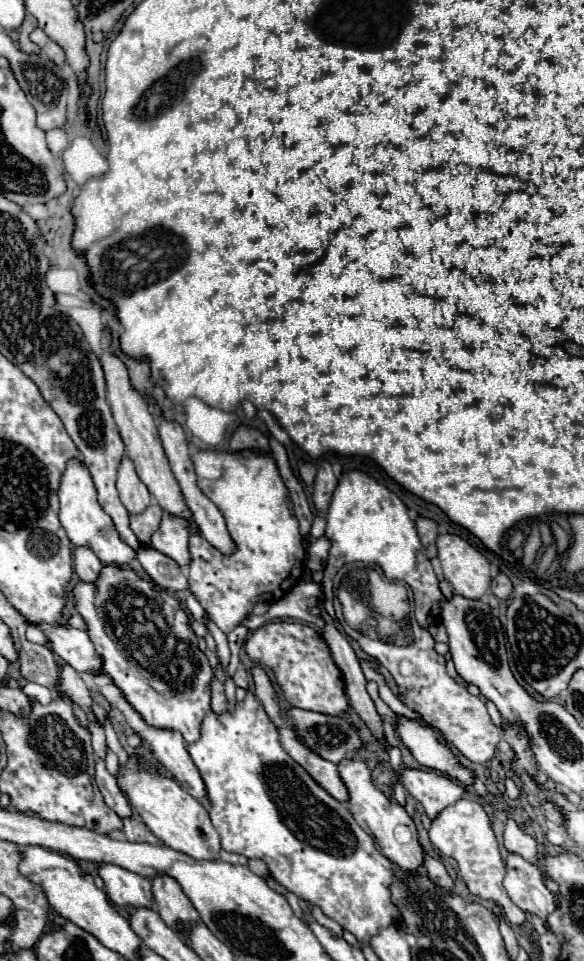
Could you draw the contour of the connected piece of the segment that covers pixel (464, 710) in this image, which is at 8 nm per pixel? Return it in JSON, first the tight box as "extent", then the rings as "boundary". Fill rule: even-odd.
{"extent":[333,586,502,762],"boundary":[[[409,586],[408,599],[411,605],[410,623],[413,626],[414,642],[410,646],[395,646],[386,644],[381,640],[370,640],[370,638],[352,630],[346,622],[342,612],[342,606],[335,596],[333,599],[337,620],[344,626],[344,632],[352,636],[360,645],[360,648],[374,658],[378,664],[390,670],[394,680],[400,686],[400,694],[404,698],[404,704],[418,712],[432,728],[440,730],[442,736],[458,748],[458,752],[468,758],[470,762],[488,762],[494,756],[494,748],[502,738],[502,732],[492,724],[486,706],[478,700],[478,696],[472,696],[464,684],[454,682],[446,674],[446,658],[436,654],[434,650],[434,638],[428,630],[422,630],[414,617],[413,592]]]}

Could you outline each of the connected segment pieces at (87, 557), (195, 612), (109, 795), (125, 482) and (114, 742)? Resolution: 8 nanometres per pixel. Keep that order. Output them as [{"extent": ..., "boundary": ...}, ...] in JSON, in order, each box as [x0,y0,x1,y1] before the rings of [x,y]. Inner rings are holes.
[{"extent":[74,548,102,584],"boundary":[[[74,548],[74,570],[82,582],[94,584],[100,578],[102,564],[90,548]]]},{"extent":[186,594,208,626],"boundary":[[[186,594],[186,610],[188,610],[188,614],[190,614],[196,622],[200,622],[200,624],[208,626],[208,620],[204,618],[204,610],[202,610],[200,602],[198,602],[192,594]]]},{"extent":[94,758,132,818],"boundary":[[[96,758],[96,772],[94,772],[94,780],[104,796],[104,802],[120,816],[120,818],[128,818],[132,816],[132,808],[128,804],[128,798],[120,792],[118,784],[116,784],[116,778],[106,770],[104,766],[104,760],[102,758]]]},{"extent":[116,458,150,514],"boundary":[[[122,458],[122,462],[120,462],[116,486],[120,492],[122,504],[126,506],[126,510],[130,514],[140,514],[140,510],[144,510],[150,504],[150,492],[138,478],[130,458]]]},{"extent":[102,718,126,762],"boundary":[[[106,718],[106,720],[102,722],[102,726],[104,726],[104,732],[106,732],[106,744],[108,744],[108,748],[110,748],[112,752],[116,752],[118,758],[124,762],[124,760],[126,760],[126,754],[124,754],[124,748],[120,746],[118,736],[114,734],[114,728],[112,728],[112,724],[110,724],[110,718]]]}]

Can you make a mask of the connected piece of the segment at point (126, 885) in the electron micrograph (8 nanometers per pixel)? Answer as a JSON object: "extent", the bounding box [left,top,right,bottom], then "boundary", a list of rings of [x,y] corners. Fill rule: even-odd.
{"extent":[98,864,154,908],"boundary":[[[98,864],[98,874],[106,884],[108,898],[120,908],[154,906],[152,882],[146,876],[120,868],[116,864]]]}

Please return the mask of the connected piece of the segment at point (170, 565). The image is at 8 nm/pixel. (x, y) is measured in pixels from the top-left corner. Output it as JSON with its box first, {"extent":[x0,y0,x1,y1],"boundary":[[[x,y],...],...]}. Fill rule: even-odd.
{"extent":[138,546,188,592],"boundary":[[[142,546],[138,550],[138,560],[142,568],[146,570],[146,574],[150,576],[150,580],[156,582],[156,586],[164,588],[166,592],[186,592],[188,590],[188,580],[172,558],[160,554],[154,548]]]}

